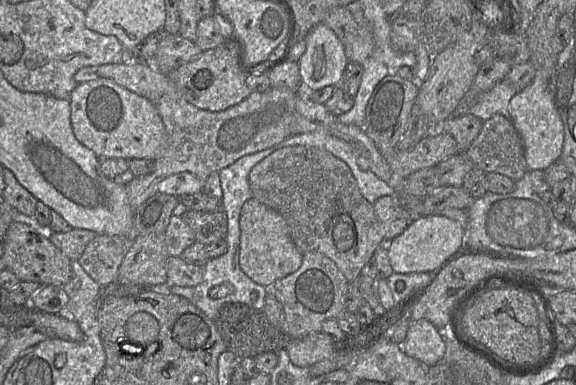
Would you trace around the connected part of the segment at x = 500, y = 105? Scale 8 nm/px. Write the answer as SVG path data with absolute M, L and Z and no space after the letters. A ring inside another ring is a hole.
M504 78L479 98L470 109L469 114L480 118L483 122L495 114L500 114L511 120L509 104L516 93L516 90Z

